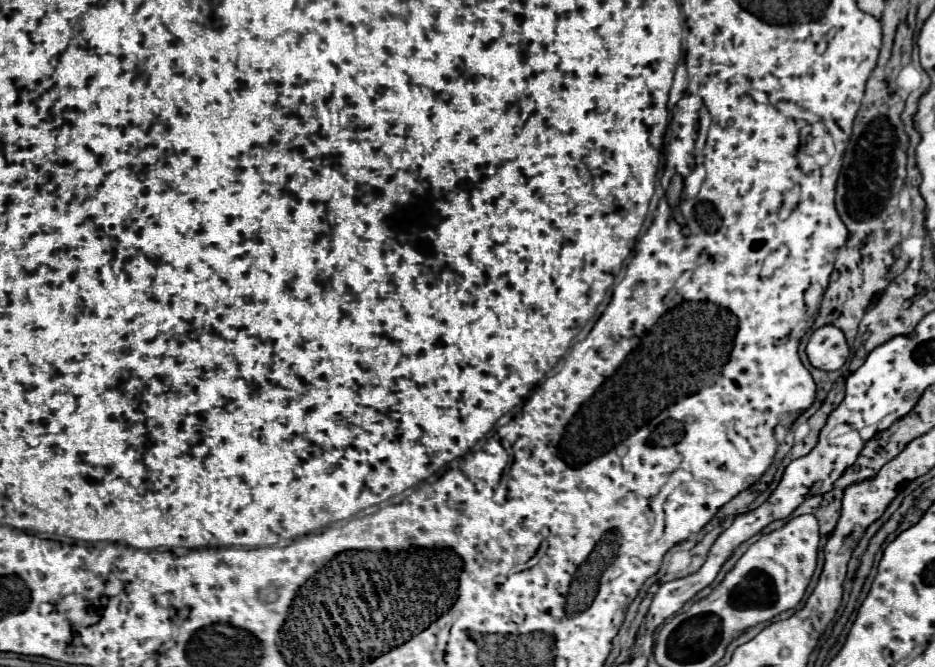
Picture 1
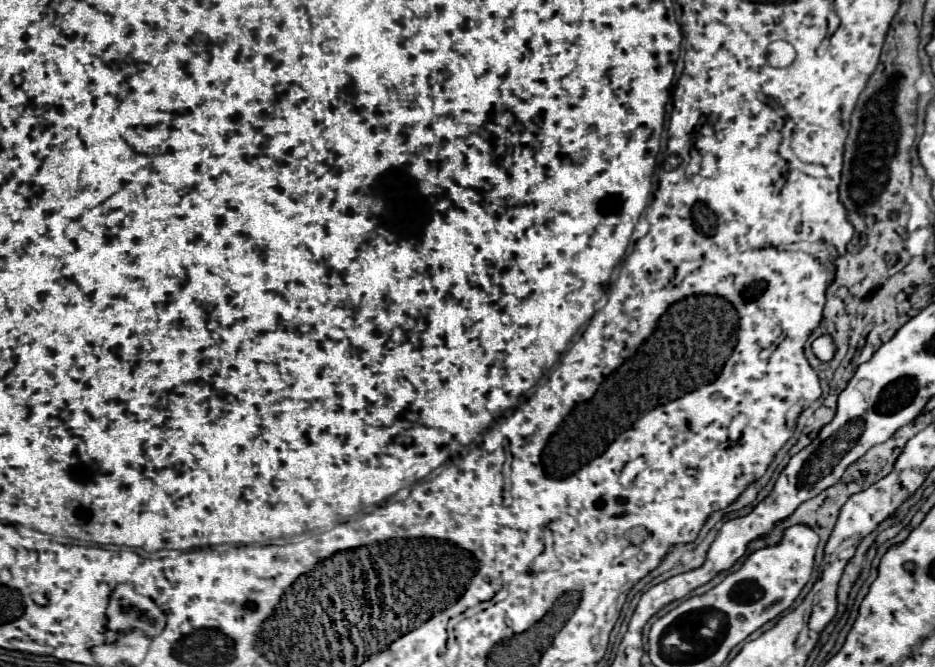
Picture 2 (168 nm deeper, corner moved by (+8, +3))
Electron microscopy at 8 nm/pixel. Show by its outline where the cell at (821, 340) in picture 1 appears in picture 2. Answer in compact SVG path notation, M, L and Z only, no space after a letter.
M826 334L818 336L818 338L812 342L812 352L814 352L814 356L816 356L818 360L830 362L830 360L834 358L834 354L836 354L836 344L834 344L832 336L826 336Z

